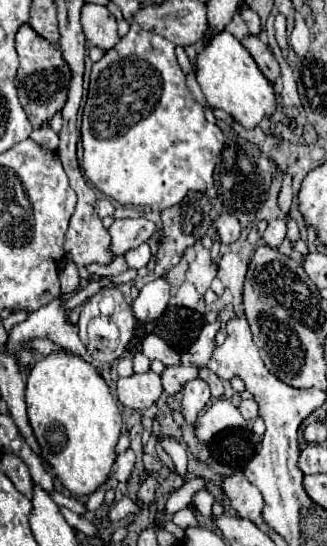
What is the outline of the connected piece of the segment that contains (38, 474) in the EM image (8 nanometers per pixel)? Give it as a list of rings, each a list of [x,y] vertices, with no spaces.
[[[23,443],[23,447],[17,453],[17,457],[21,457],[25,461],[25,465],[29,467],[29,473],[31,473],[35,485],[39,485],[45,491],[53,491],[53,477],[51,477],[51,473],[45,469],[43,461],[31,451],[31,447],[27,443]]]

